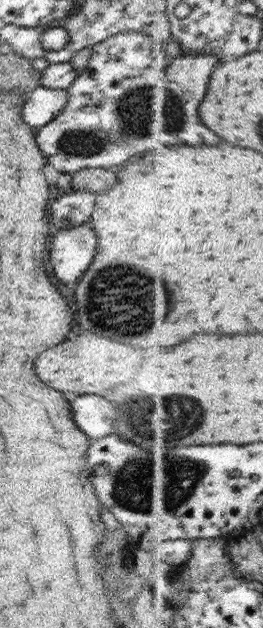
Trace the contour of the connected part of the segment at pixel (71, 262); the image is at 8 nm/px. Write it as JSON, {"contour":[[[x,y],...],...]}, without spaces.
{"contour":[[[88,223],[65,230],[54,230],[53,244],[49,247],[49,259],[55,271],[67,288],[75,289],[81,275],[93,263],[97,239],[93,227]]]}

